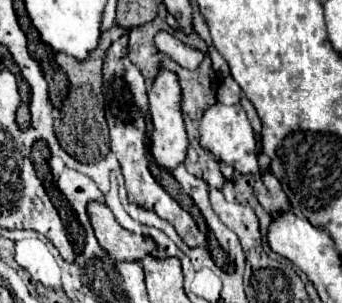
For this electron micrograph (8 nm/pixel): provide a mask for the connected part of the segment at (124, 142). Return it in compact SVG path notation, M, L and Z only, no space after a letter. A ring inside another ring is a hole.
M123 35L107 51L107 57L103 63L103 95L105 95L105 119L109 123L109 133L111 133L109 145L121 163L129 201L147 211L157 213L165 221L169 221L175 227L177 235L189 247L199 247L199 245L205 247L207 245L205 235L197 229L191 215L187 211L183 211L179 207L179 203L167 195L167 191L153 179L153 175L149 171L147 149L145 149L145 117L143 117L143 115L147 115L147 109L149 109L147 85L145 85L145 79L139 73L139 69L125 57L127 57L127 35Z

